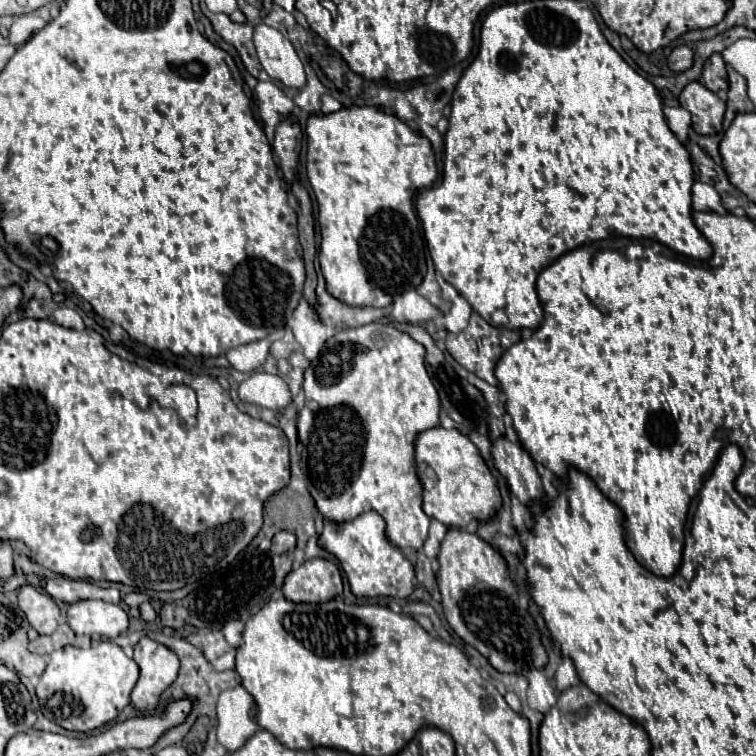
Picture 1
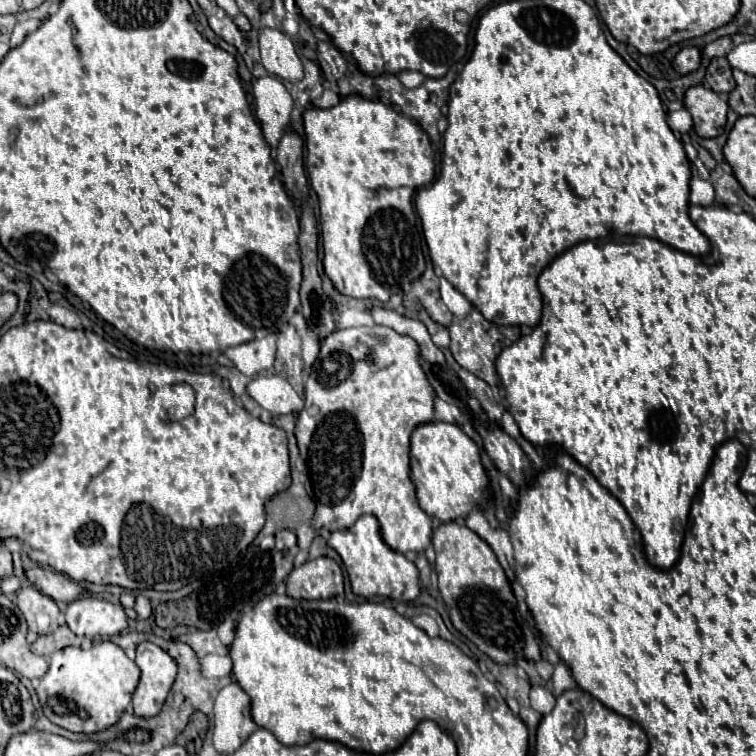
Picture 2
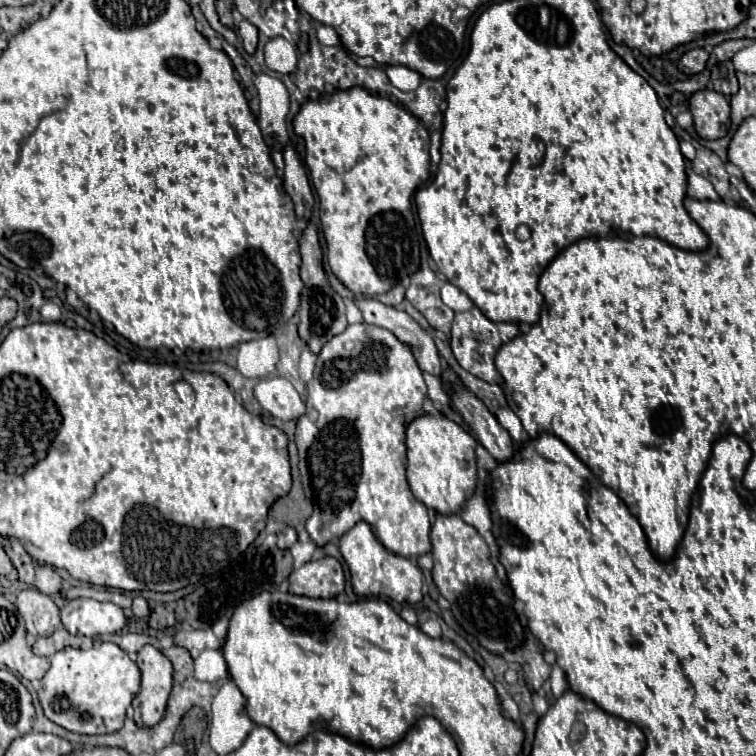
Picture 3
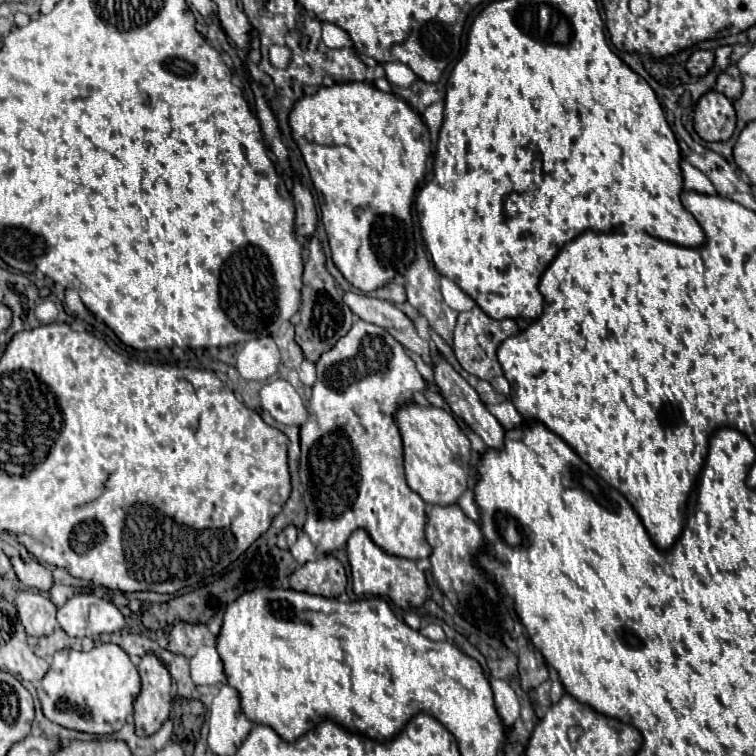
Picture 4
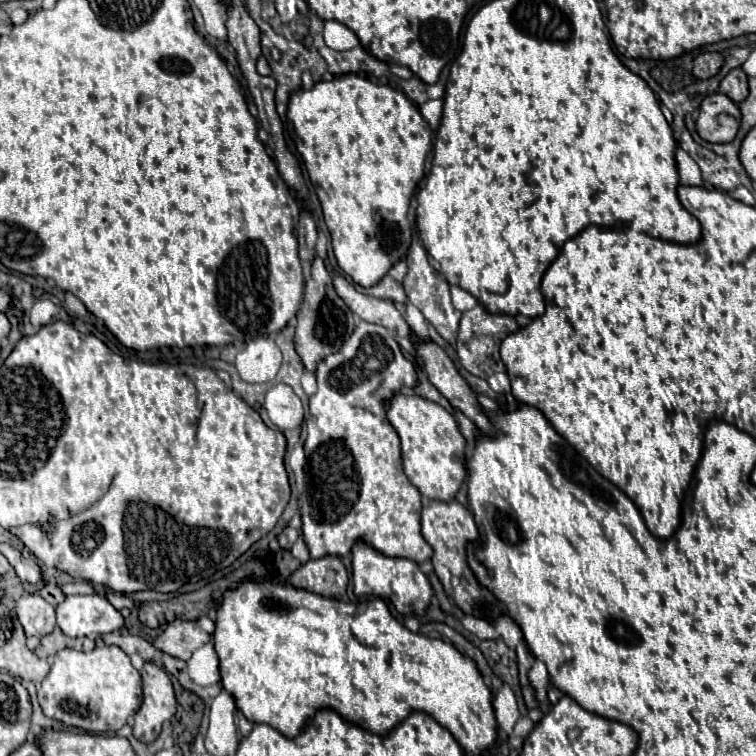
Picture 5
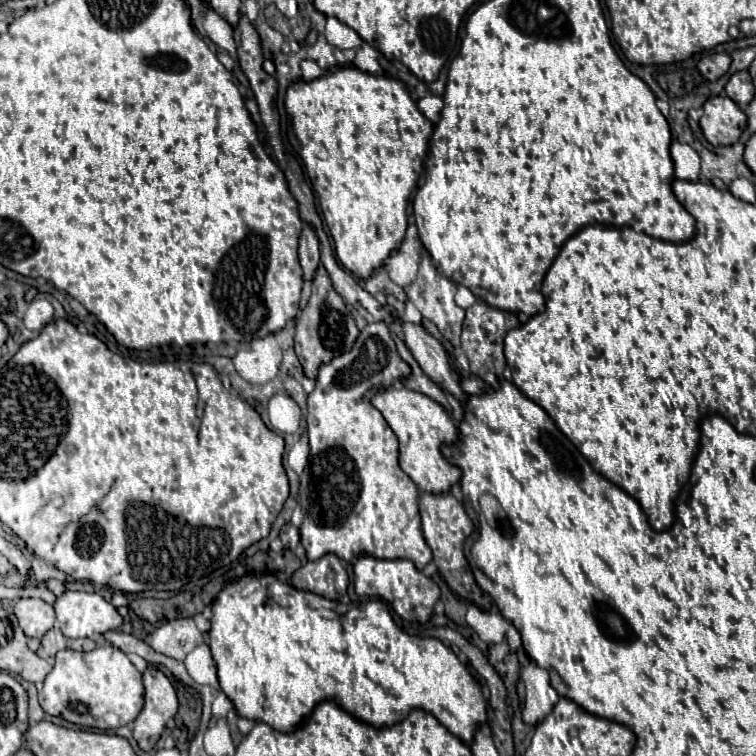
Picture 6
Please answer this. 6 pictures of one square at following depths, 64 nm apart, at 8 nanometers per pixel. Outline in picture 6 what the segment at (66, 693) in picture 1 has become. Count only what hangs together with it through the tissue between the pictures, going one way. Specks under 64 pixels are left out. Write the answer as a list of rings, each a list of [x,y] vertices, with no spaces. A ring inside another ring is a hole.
[[[104,646],[92,652],[60,650],[38,698],[40,706],[50,716],[60,716],[66,722],[84,728],[116,730],[140,714],[144,693],[142,674],[134,668],[130,658],[116,646]]]

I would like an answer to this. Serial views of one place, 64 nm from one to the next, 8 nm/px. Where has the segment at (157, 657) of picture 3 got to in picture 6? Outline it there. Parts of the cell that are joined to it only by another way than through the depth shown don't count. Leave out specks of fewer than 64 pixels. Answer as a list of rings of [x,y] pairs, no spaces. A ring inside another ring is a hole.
[[[154,666],[144,670],[144,708],[134,720],[134,740],[142,750],[152,750],[166,728],[166,722],[176,716],[178,698],[172,682]]]

